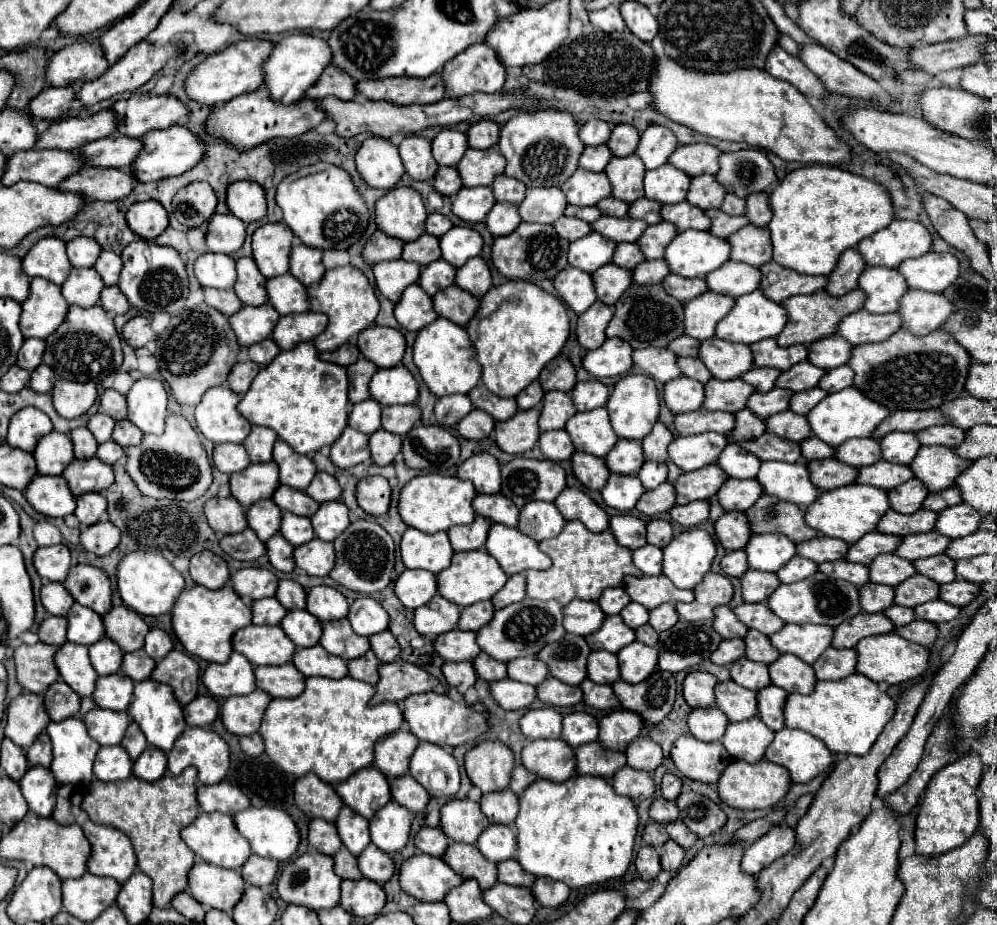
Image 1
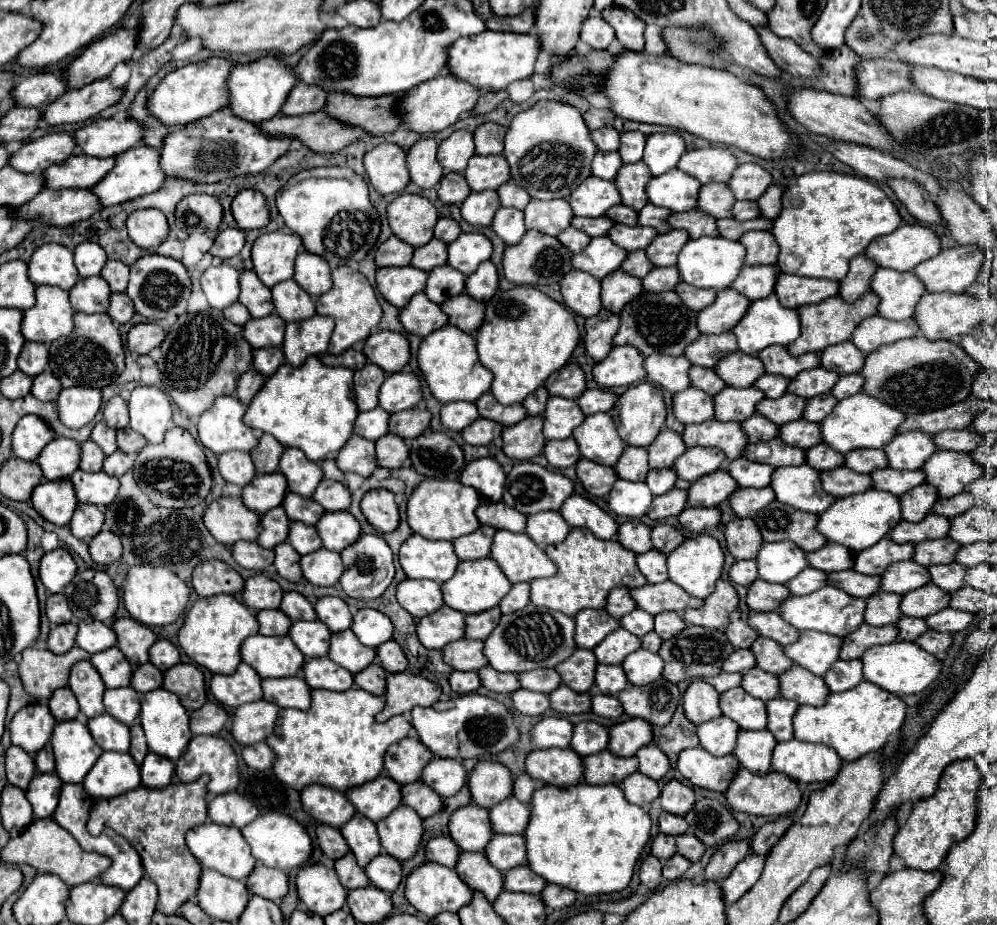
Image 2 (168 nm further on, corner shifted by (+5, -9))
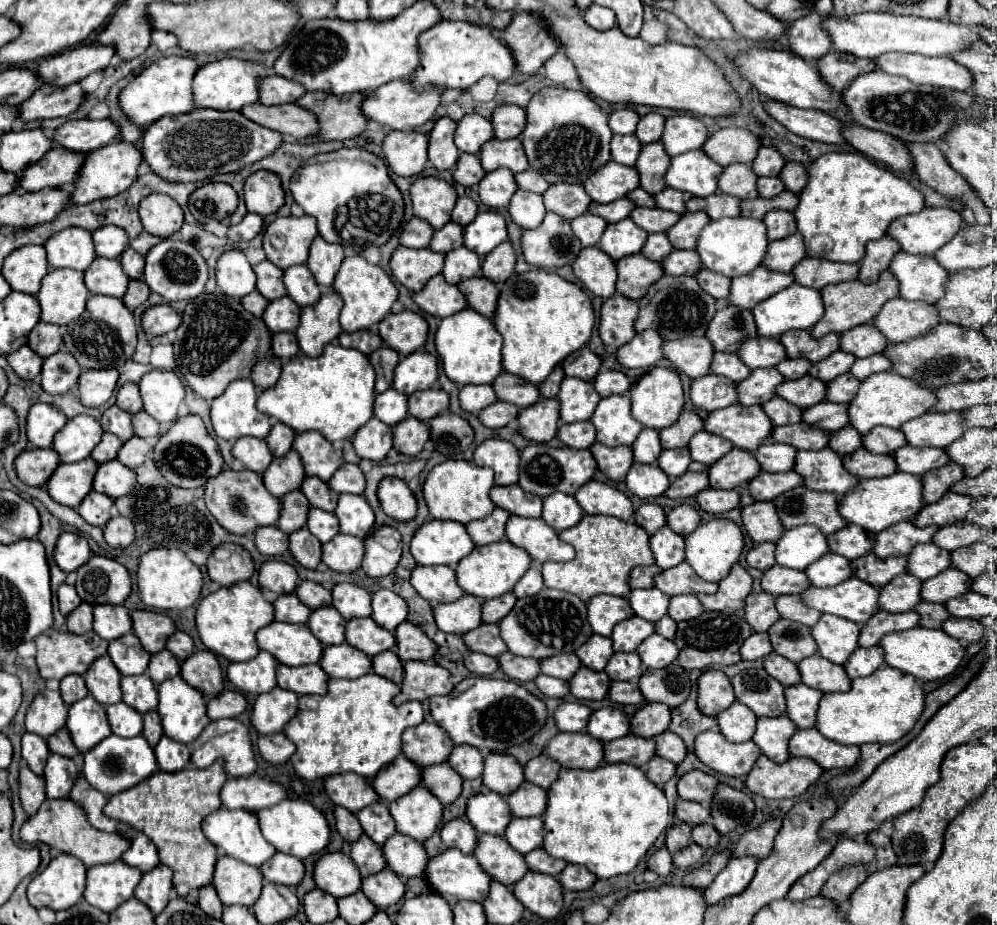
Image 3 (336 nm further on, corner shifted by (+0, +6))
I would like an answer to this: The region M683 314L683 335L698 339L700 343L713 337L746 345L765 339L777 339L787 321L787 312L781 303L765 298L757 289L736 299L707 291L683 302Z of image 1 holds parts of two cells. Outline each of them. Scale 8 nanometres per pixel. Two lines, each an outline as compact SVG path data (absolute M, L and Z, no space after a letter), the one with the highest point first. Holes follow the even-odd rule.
M759 290L750 294L743 294L734 299L734 307L724 316L715 329L715 338L727 340L728 342L753 345L765 339L777 339L781 334L787 321L787 312L781 303L773 302L763 296Z
M707 291L683 302L683 335L699 342L715 337L718 322L734 307L734 298Z

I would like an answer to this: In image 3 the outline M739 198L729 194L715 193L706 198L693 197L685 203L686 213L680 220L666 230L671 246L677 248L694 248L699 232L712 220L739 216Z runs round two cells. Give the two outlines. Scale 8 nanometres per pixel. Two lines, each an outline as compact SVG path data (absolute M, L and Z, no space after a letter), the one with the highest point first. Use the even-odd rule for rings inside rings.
M715 193L706 198L693 197L687 200L685 208L687 212L706 212L710 221L725 217L739 216L739 198L729 194Z
M686 212L674 226L666 230L666 236L674 249L694 248L697 245L699 232L710 222L706 212Z

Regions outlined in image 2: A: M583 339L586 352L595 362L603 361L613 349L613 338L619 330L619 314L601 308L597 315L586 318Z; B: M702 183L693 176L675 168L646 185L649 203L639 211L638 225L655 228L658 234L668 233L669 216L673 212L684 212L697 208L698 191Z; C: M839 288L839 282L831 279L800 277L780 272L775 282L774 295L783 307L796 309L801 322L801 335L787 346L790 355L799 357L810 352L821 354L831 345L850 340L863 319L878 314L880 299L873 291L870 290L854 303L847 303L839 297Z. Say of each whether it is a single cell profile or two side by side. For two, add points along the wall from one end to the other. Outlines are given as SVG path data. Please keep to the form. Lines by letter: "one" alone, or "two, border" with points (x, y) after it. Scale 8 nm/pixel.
A: one
B: two, border (649, 202), (662, 207), (674, 211)
C: two, border (837, 295), (816, 303), (795, 308)

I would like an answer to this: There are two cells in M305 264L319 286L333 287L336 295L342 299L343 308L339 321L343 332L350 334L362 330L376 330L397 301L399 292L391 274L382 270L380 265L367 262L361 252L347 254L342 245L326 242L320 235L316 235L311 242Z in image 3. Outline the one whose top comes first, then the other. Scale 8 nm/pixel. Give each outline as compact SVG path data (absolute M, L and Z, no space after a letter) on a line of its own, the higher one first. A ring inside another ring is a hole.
M316 235L311 242L305 264L319 286L333 287L335 276L346 254L342 245L326 242L320 235Z
M348 253L335 276L333 290L343 301L343 308L339 317L343 332L348 334L362 330L376 330L379 323L397 301L399 292L391 274L386 273L380 265L369 263L361 255Z

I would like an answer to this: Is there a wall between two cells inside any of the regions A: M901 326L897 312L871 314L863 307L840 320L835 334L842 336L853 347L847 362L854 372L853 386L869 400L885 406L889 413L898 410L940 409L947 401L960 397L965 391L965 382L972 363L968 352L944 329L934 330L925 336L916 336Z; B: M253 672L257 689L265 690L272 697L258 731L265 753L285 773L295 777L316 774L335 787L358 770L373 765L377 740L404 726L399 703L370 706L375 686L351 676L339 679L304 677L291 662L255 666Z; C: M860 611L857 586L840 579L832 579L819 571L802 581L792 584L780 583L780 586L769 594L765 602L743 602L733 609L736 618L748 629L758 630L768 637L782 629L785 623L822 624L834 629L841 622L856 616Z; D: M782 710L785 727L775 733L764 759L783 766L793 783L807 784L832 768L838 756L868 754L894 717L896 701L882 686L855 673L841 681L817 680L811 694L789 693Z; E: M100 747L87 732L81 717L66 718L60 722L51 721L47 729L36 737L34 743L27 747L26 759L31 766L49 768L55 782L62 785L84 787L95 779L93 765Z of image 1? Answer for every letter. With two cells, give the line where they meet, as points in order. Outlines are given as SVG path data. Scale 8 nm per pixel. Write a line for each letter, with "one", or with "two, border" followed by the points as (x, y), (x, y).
A: two, border (901, 327), (881, 341), (859, 343), (852, 346)
B: two, border (305, 677), (303, 689), (294, 697), (272, 697)
C: two, border (765, 602), (765, 605), (785, 622)
D: two, border (785, 727), (799, 728), (811, 733), (837, 756)
E: two, border (46, 730), (52, 754), (49, 767)

